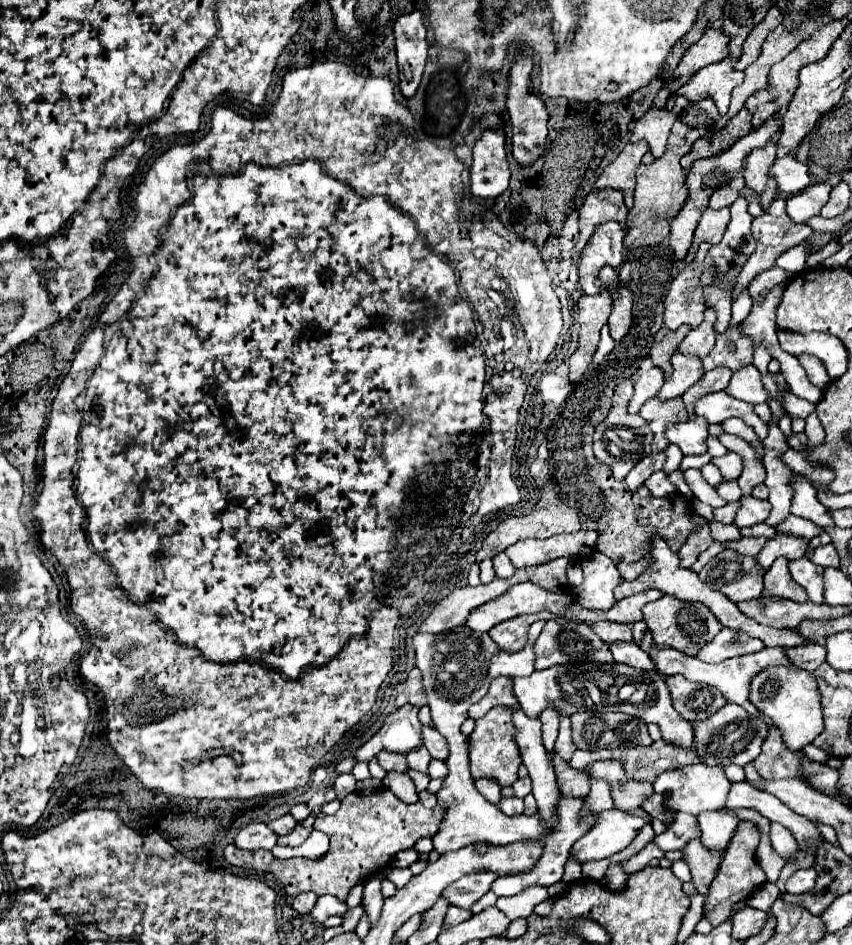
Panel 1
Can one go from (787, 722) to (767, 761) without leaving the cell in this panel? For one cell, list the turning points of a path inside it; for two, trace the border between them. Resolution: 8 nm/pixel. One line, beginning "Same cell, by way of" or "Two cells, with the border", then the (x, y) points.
Two cells, with the border (769, 723), (776, 725), (781, 730), (783, 741), (789, 749), (792, 749), (793, 751), (803, 750)

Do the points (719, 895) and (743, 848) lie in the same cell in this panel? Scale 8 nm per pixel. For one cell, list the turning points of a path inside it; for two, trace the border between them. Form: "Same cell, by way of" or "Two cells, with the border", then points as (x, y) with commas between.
Same cell, by way of (729, 887)

